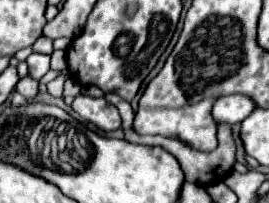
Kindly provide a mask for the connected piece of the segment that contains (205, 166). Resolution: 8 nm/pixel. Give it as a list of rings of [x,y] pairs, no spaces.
[[[226,123],[218,124],[218,148],[212,150],[212,152],[194,150],[194,148],[186,146],[184,142],[180,142],[176,138],[166,138],[166,136],[138,136],[130,128],[126,128],[124,134],[126,134],[126,140],[130,140],[130,142],[166,148],[170,154],[174,154],[178,158],[178,162],[180,162],[180,166],[182,166],[182,170],[186,174],[186,182],[194,182],[194,184],[200,184],[200,186],[210,186],[214,182],[224,182],[230,176],[230,172],[232,172],[232,168],[236,164],[236,142],[234,142],[231,127]]]

